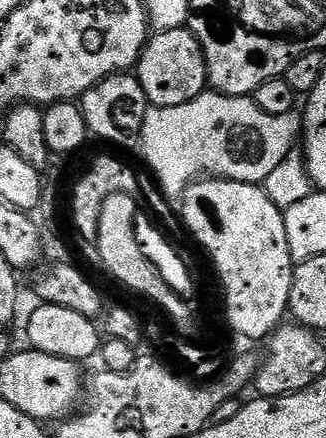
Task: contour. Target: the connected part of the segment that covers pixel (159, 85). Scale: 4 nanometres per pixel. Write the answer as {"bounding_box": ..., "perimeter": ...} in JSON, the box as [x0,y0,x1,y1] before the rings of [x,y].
{"bounding_box":[137,27,209,109],"perimeter":[[[187,27],[148,36],[147,46],[139,56],[137,76],[147,96],[148,106],[156,109],[181,107],[181,103],[189,103],[201,96],[209,85],[203,48]]]}

